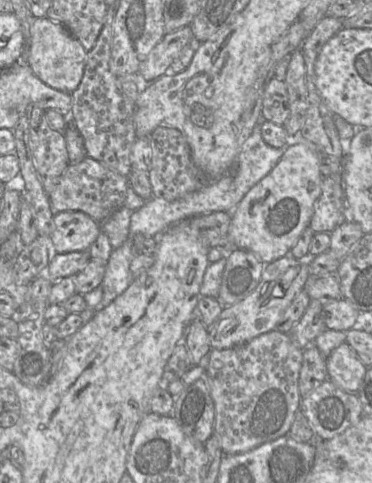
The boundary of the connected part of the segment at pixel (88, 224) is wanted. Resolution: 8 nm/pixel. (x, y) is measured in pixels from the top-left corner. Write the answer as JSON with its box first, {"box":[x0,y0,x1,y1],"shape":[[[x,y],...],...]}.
{"box":[53,211,101,254],"shape":[[[81,211],[56,212],[53,220],[53,254],[88,250],[101,232],[100,224]]]}

